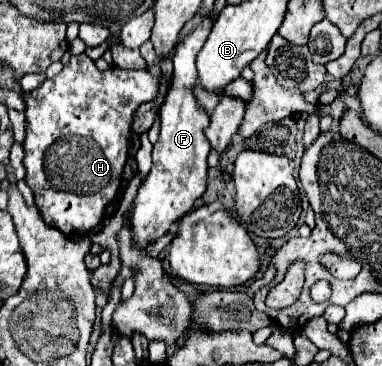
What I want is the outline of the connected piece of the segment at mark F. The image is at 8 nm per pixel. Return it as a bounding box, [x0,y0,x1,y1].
[129,16,211,248]

